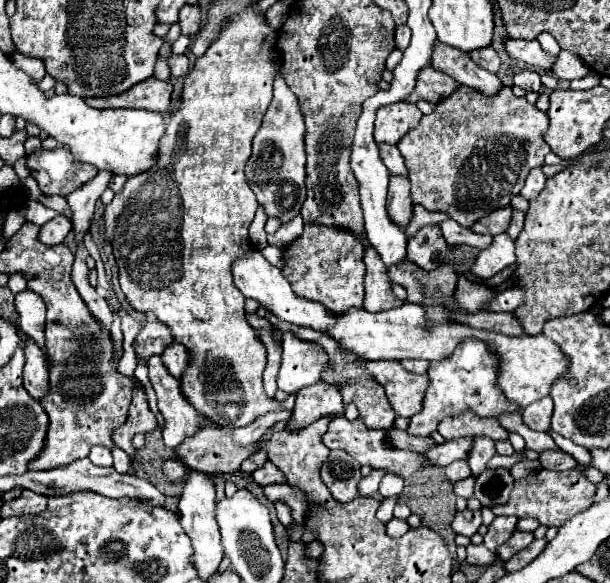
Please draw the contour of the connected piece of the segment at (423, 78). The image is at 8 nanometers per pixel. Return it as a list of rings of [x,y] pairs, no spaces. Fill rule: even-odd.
[[[432,66],[424,68],[418,76],[418,84],[416,88],[404,98],[406,102],[418,102],[418,100],[426,100],[426,102],[440,102],[442,98],[448,98],[452,92],[456,92],[460,88],[460,84],[450,78],[444,76],[442,72],[434,72]]]

